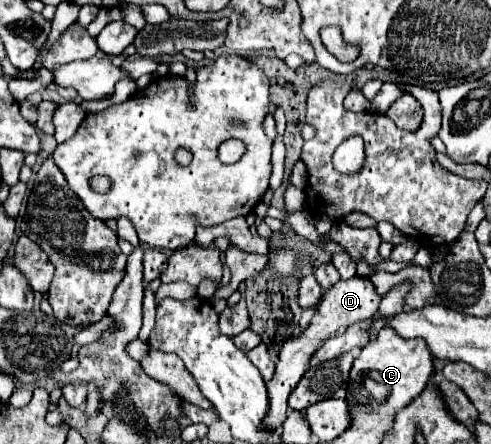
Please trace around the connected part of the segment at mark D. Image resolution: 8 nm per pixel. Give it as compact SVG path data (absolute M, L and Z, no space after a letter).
M353 276L349 280L339 280L333 288L325 290L321 304L317 306L317 314L313 316L311 324L307 326L305 332L291 336L289 340L283 342L281 350L279 350L279 360L277 360L277 368L273 378L267 382L267 390L269 390L269 414L265 418L265 426L267 428L279 428L285 422L285 412L287 412L287 398L289 394L295 390L295 384L299 384L299 380L303 378L303 374L307 372L307 364L309 358L323 346L323 342L327 338L335 338L341 336L349 326L363 322L367 318L371 318L373 314L377 314L379 304L381 304L379 292L375 290L375 286L371 284L371 280L363 278L363 276Z

